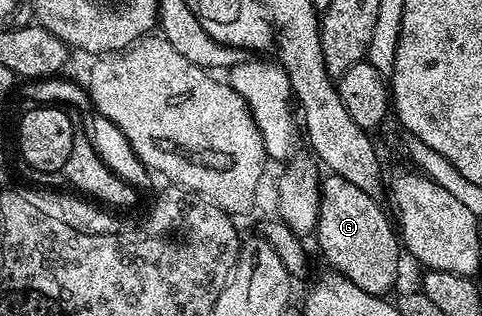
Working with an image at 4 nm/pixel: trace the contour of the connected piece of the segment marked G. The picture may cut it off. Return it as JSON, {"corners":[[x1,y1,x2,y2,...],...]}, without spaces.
{"corners":[[324,174,319,184,319,220,313,239,319,242,319,251,334,274,344,275,365,293,383,297,399,275,401,239,388,212,386,215,379,208,379,201,365,189,345,181,345,177]]}

